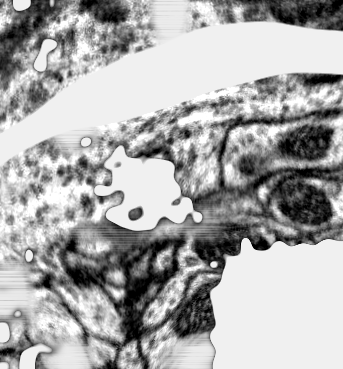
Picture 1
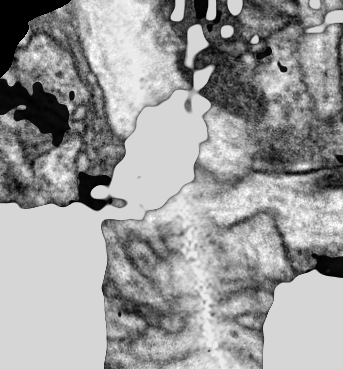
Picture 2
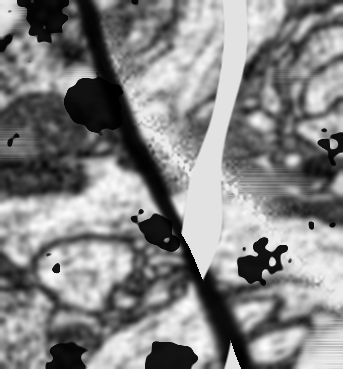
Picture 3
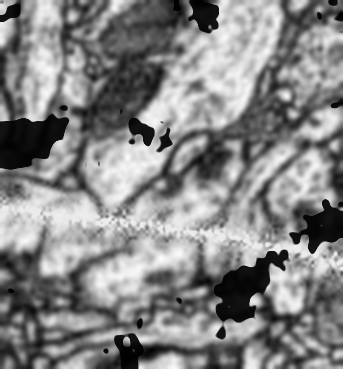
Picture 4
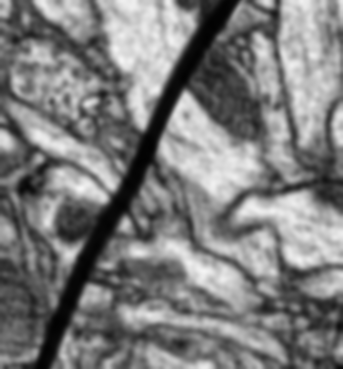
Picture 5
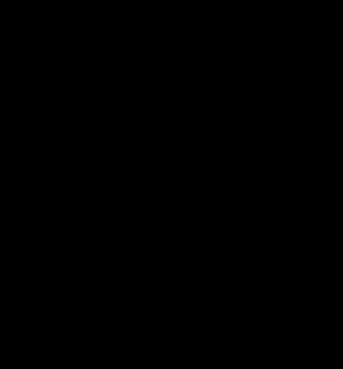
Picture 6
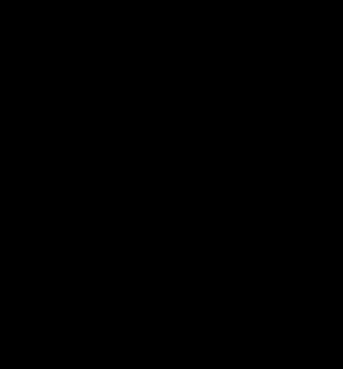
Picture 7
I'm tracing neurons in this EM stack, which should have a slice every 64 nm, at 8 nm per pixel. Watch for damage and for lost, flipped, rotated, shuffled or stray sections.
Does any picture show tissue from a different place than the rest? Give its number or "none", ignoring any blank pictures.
1

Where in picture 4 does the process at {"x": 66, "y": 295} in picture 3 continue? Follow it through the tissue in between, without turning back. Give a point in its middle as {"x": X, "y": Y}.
{"x": 62, "y": 249}

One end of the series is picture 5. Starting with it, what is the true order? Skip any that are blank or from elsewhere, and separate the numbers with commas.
5, 4, 2, 3

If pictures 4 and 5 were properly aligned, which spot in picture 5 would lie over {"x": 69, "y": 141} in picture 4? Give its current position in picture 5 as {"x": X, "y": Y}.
{"x": 269, "y": 139}

